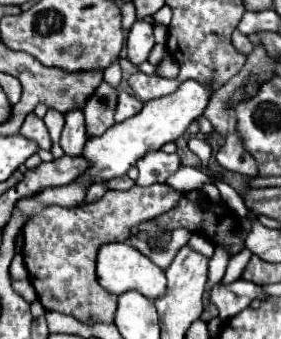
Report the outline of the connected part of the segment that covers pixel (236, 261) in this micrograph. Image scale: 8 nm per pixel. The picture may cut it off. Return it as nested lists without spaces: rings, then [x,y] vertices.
[[[244,248],[241,252],[233,256],[229,262],[225,275],[222,279],[224,284],[229,284],[238,279],[243,271],[243,268],[248,264],[252,253],[247,248]]]

